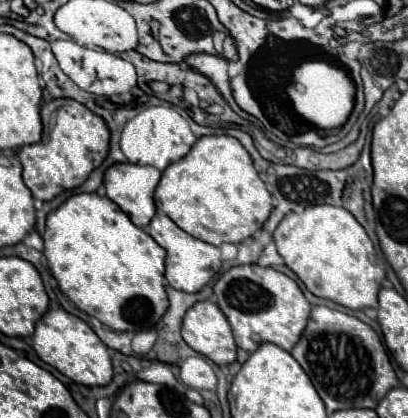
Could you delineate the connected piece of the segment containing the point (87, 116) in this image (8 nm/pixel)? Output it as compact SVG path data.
M51 99L41 105L43 137L39 143L19 149L23 181L35 199L49 201L61 191L79 187L109 153L109 127L103 117L73 99Z

